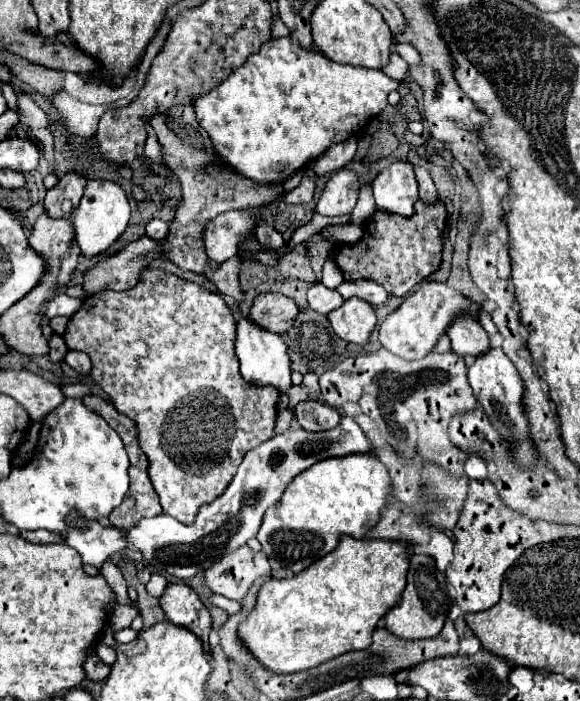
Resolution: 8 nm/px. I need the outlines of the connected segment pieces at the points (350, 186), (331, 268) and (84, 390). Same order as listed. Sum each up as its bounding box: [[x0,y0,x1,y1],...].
[[317,170,359,216],[321,256,345,288],[61,384,89,398]]

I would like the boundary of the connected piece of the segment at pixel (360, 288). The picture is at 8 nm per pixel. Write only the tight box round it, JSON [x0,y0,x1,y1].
[337,280,387,306]

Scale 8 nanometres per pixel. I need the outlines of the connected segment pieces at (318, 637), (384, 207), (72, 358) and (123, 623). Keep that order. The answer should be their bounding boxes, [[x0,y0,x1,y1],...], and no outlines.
[[237,536,409,674],[371,160,419,216],[65,350,91,376],[109,604,141,632]]

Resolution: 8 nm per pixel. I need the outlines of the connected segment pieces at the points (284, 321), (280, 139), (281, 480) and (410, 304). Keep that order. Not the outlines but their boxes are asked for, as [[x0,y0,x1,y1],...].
[[249,294,299,334],[193,36,399,184],[127,418,373,578],[379,280,471,360]]

